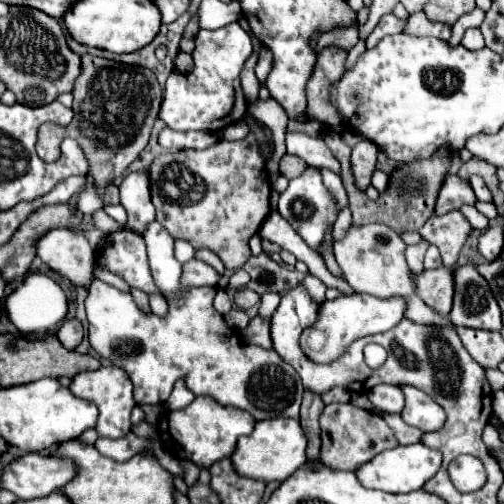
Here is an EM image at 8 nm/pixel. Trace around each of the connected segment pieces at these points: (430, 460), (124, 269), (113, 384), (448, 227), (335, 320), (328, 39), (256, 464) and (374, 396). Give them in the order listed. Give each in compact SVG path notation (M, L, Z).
M409 444L409 446L395 446L393 450L379 452L377 456L373 456L373 460L361 464L357 468L355 476L365 488L401 494L401 492L419 490L429 478L433 478L437 474L439 466L441 466L441 454L437 450L431 450L423 444Z
M129 228L111 232L97 250L97 256L103 268L125 278L131 288L143 290L145 294L161 294L151 276L145 240L141 234Z
M105 366L99 370L89 370L89 372L79 372L71 378L71 386L69 390L81 398L81 400L89 400L97 406L99 410L99 418L95 424L95 430L101 438L123 438L129 430L131 430L131 410L137 404L133 400L133 386L129 376L125 374L123 368L119 366Z
M449 212L445 216L431 216L431 220L427 220L419 232L423 240L435 244L441 250L443 264L451 268L455 266L471 230L473 228L469 220L461 212Z
M353 294L353 296L339 296L337 300L329 302L321 302L319 308L319 316L315 326L319 328L329 328L329 348L325 352L311 352L307 346L303 346L303 352L307 354L309 360L317 362L317 364L329 364L335 362L337 358L343 356L343 352L347 350L347 346L363 336L369 334L379 334L385 332L389 328L393 328L393 324L399 324L399 320L403 318L403 310L405 310L405 302L401 298L373 298L369 294Z
M356 22L347 28L337 28L322 34L317 42L318 51L325 46L334 45L349 52L359 41L358 27L359 23Z
M271 418L271 420L259 420L255 424L255 430L249 436L241 436L237 440L237 446L231 454L231 462L235 472L241 478L271 482L271 480L285 480L289 474L293 474L305 460L305 434L297 420L291 418Z
M377 384L369 392L369 400L373 402L375 408L385 410L385 412L395 412L395 414L399 414L405 404L401 388L393 386L393 384Z

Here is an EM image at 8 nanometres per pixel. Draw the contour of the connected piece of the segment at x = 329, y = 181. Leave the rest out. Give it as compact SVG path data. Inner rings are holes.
M319 168L319 172L321 172L323 182L325 182L325 186L329 188L329 192L333 192L333 194L339 198L337 204L341 204L341 208L345 208L345 206L347 206L347 192L345 192L345 188L343 188L343 184L341 184L341 178L339 178L335 172L327 170L327 168Z

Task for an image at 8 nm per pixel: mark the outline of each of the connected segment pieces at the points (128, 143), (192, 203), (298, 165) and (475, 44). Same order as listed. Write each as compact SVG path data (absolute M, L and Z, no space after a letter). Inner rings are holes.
M85 54L81 58L81 72L75 80L73 86L73 122L65 128L61 126L41 126L39 134L37 134L37 154L47 160L47 152L59 152L61 140L63 138L73 138L77 140L77 144L81 146L81 150L85 152L85 158L89 162L89 172L85 174L85 188L79 192L83 194L89 186L95 190L95 194L99 198L103 198L103 194L107 192L107 186L113 184L113 180L117 176L121 176L125 172L125 168L141 154L141 150L147 146L149 140L149 132L153 128L153 122L157 120L157 110L161 104L161 84L157 82L157 76L153 70L143 68L143 66L129 66L129 64L121 64L121 62L113 62L113 60L105 60L105 58L97 58L91 54Z
M255 132L235 142L219 140L205 150L165 152L151 164L149 174L157 220L175 238L189 240L195 248L211 248L227 270L237 270L247 262L249 238L271 212L271 184Z
M285 154L281 158L281 166L279 166L281 174L285 178L289 178L289 180L291 178L297 178L305 168L307 168L307 162L303 162L299 156L293 156L293 154Z
M469 28L461 40L461 44L465 44L465 48L469 50L477 50L477 48L483 48L485 46L485 40L481 36L481 30L479 28Z

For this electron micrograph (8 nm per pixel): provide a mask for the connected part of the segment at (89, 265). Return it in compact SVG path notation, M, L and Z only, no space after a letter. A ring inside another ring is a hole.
M49 230L37 240L37 256L75 286L87 288L95 280L95 252L85 232Z

